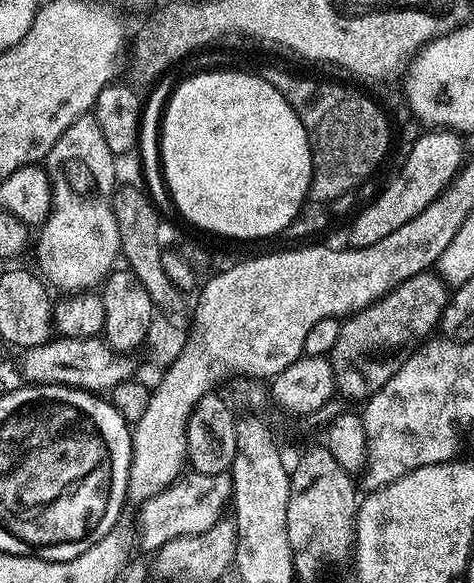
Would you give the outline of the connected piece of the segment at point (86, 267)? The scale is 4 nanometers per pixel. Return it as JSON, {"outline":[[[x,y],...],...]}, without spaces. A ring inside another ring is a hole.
{"outline":[[[93,114],[73,122],[47,155],[51,208],[38,229],[39,241],[34,241],[33,252],[35,248],[38,275],[56,293],[83,294],[98,289],[120,259],[120,231],[111,201],[115,196],[115,159]]]}

